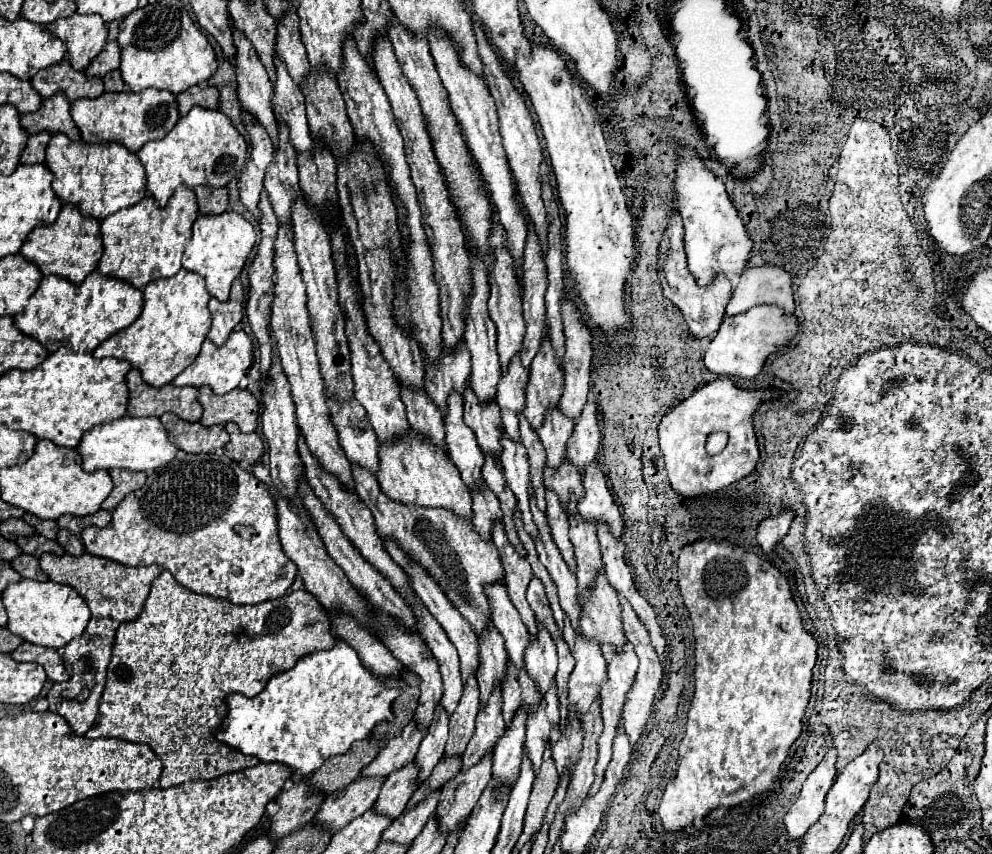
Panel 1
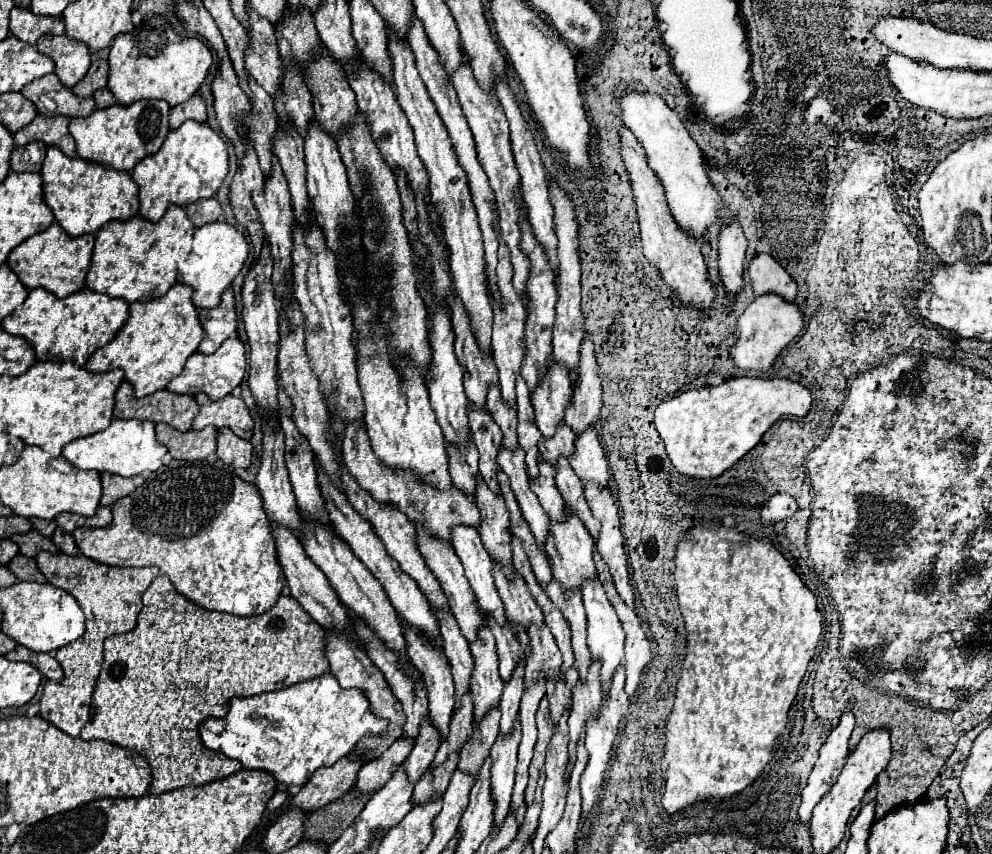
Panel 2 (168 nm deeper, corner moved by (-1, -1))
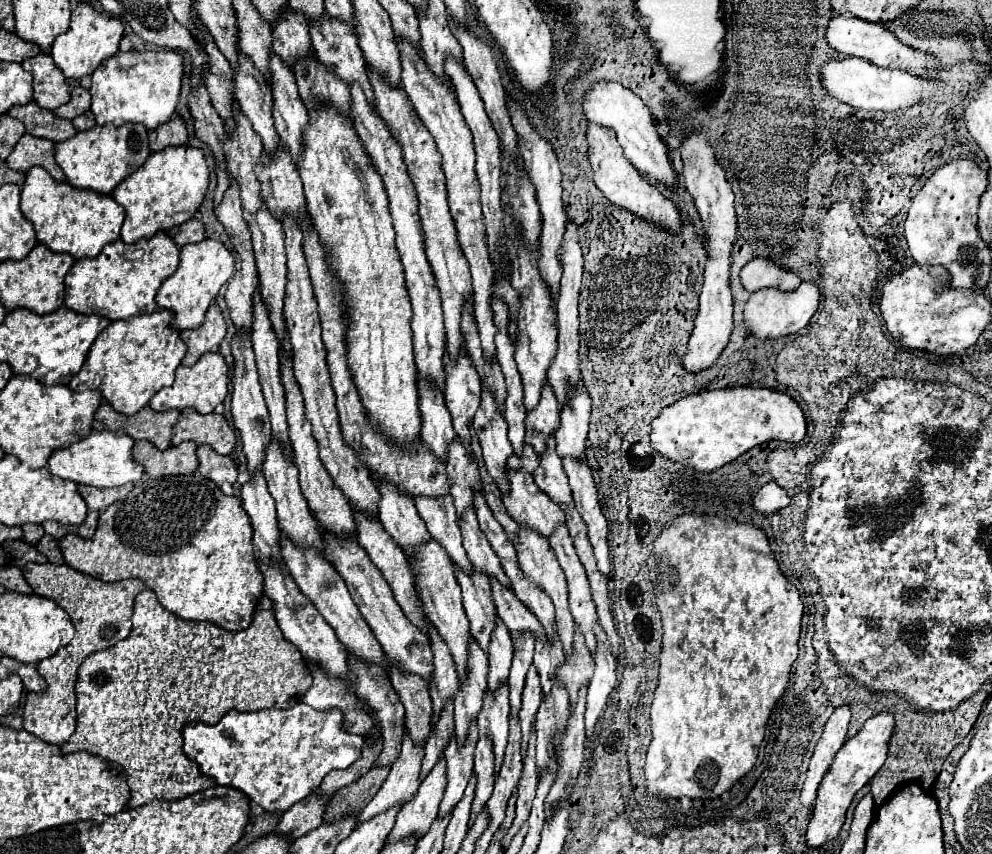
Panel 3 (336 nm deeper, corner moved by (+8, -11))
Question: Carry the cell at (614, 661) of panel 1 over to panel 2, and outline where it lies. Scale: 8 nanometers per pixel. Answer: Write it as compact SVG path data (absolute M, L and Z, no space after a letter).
M588 579L586 583L582 583L582 599L584 599L584 609L586 609L586 617L588 617L588 647L592 651L592 657L598 657L602 661L602 687L608 691L610 689L610 679L614 675L614 669L622 663L624 659L624 631L620 625L620 619L614 611L614 607L610 605L602 585L598 579Z

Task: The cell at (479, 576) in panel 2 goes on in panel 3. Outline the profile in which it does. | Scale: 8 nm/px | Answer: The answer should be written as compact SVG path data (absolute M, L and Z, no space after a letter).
M421 497L421 501L415 501L421 519L425 521L431 537L447 551L451 561L463 571L473 573L473 565L469 565L469 557L461 543L461 529L459 519L455 513L453 499L449 501L429 501L429 497Z

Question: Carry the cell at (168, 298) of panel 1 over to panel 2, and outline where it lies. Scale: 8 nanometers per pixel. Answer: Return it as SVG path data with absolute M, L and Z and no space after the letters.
M176 283L170 291L148 303L130 303L130 315L118 331L118 335L98 349L84 369L92 373L104 373L110 369L122 369L124 379L132 383L136 397L154 395L164 389L184 369L186 359L198 349L204 339L204 329L198 323L198 311L192 303L192 287Z

